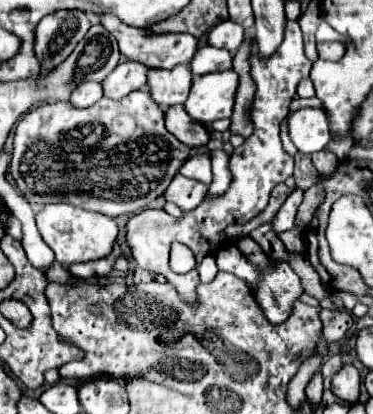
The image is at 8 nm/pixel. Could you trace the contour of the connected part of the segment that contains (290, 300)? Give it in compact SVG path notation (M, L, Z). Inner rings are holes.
M272 260L270 266L260 268L260 286L256 286L256 302L260 304L264 316L272 322L272 324L280 324L290 316L290 308L294 304L294 300L298 300L298 296L302 294L302 286L300 286L300 278L298 274L290 268L288 262L284 260Z

